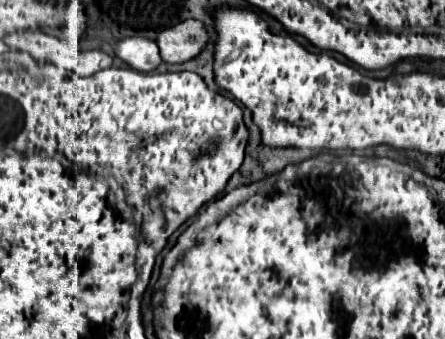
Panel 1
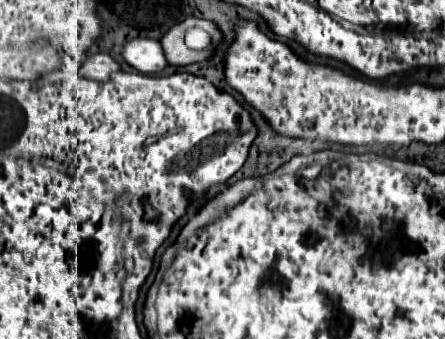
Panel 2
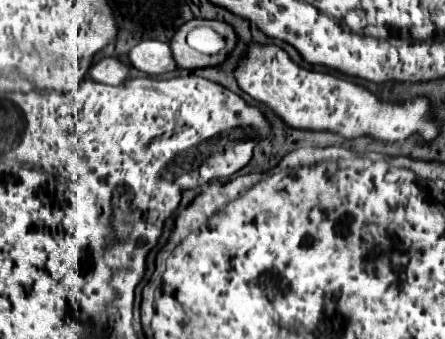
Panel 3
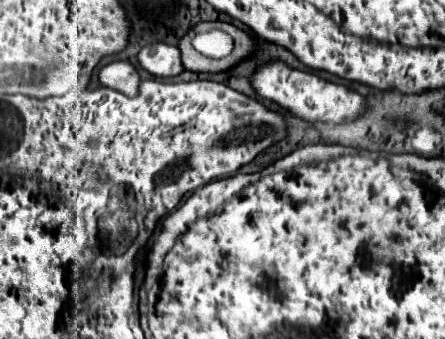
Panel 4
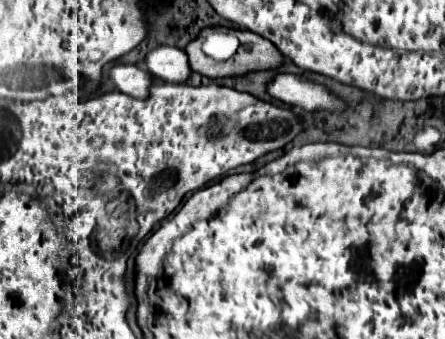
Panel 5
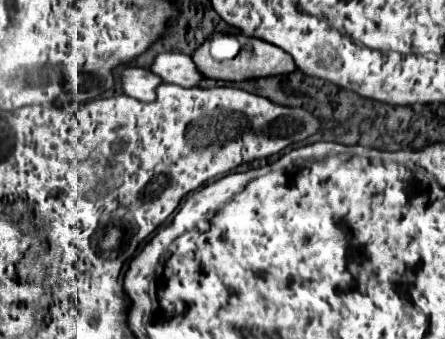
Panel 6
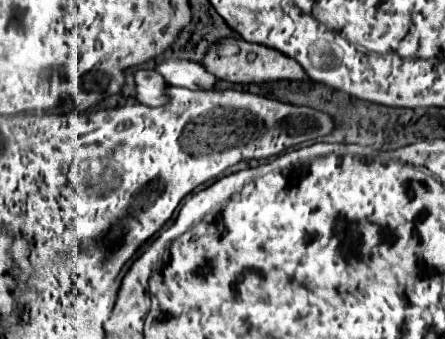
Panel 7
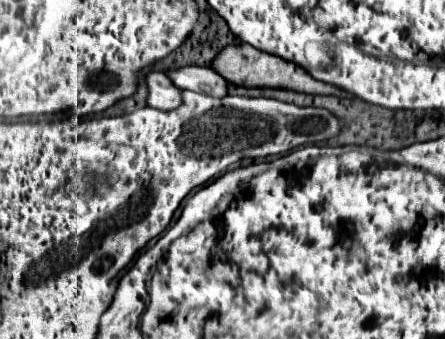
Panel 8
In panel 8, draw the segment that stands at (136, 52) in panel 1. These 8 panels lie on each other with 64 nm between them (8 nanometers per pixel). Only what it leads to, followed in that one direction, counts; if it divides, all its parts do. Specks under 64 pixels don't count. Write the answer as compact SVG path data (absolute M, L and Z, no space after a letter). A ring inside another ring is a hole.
M182 66L182 68L168 68L164 74L172 80L174 86L182 90L202 92L208 96L226 96L226 80L218 76L212 68L206 66Z

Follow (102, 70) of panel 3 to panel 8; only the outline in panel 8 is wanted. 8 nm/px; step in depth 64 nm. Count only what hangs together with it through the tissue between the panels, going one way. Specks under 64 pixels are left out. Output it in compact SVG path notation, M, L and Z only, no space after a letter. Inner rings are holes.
M150 72L146 74L146 104L160 110L170 110L180 104L180 90L168 80L162 72Z

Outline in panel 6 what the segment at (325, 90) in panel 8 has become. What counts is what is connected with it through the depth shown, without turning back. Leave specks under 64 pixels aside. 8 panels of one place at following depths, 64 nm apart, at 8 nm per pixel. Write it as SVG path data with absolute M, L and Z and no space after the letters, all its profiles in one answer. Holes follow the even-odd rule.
M238 34L238 40L240 40L240 44L242 44L238 56L234 56L232 60L224 60L224 62L214 60L214 58L210 56L210 52L208 52L208 42L204 42L204 44L192 54L192 60L194 60L196 68L198 68L206 78L232 80L232 82L248 80L248 78L260 78L260 76L288 74L288 72L294 72L294 70L296 70L294 60L292 60L284 50L280 50L278 46L268 44L268 42L260 42L258 38L248 38L246 34Z

